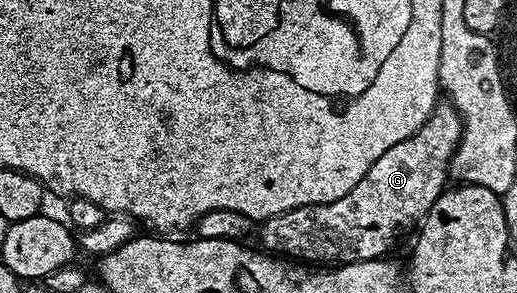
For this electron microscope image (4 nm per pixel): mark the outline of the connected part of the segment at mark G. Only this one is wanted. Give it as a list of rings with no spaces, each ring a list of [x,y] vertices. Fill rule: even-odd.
[[[450,102],[437,103],[436,109],[426,118],[424,125],[414,134],[410,134],[410,138],[390,146],[390,150],[386,150],[386,154],[382,154],[382,158],[378,158],[378,162],[370,166],[370,170],[366,170],[362,182],[358,182],[358,186],[354,186],[350,194],[342,194],[342,198],[334,202],[298,206],[263,221],[258,228],[258,236],[260,232],[260,240],[265,244],[263,247],[268,250],[280,247],[285,252],[281,252],[285,257],[308,266],[353,264],[387,257],[391,253],[388,251],[395,246],[396,239],[412,223],[415,225],[423,221],[430,206],[434,206],[436,199],[445,192],[450,180],[448,163],[460,144],[463,129],[460,111]]]

